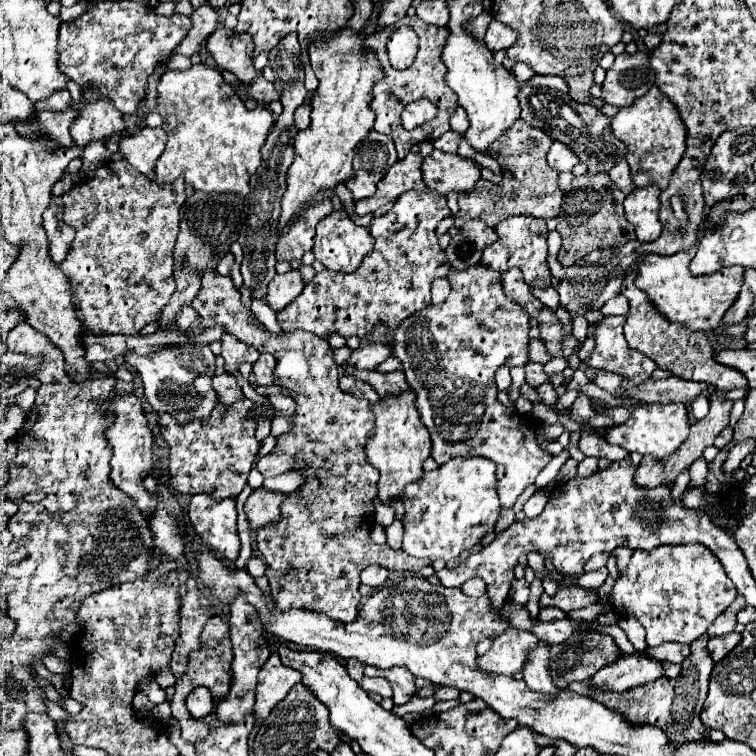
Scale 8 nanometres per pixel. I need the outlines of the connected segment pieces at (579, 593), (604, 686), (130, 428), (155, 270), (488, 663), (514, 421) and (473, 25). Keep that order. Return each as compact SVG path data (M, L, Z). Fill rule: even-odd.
M572 585L572 587L564 587L564 589L558 589L556 597L548 597L546 593L542 595L540 599L540 605L546 607L546 605L554 605L562 611L572 611L572 609L582 609L590 603L596 603L598 601L598 595L596 591L586 591L578 585Z
M634 653L602 667L594 677L590 677L590 685L598 691L624 693L636 685L652 683L662 675L664 671L660 661L650 659L644 653Z
M124 395L124 397L114 397L110 407L116 415L114 425L110 425L106 431L106 437L114 451L110 479L120 491L124 491L128 497L132 497L132 501L136 501L136 507L144 513L144 519L150 521L152 513L156 511L156 497L144 489L142 481L150 475L150 471L154 467L152 465L152 433L146 425L146 415L142 411L142 403L134 395Z
M106 161L100 165L92 179L74 185L62 195L64 223L76 231L74 243L68 257L60 263L60 269L74 285L74 309L80 315L82 325L98 335L120 333L138 335L142 327L158 321L162 307L170 301L176 281L174 281L174 243L180 223L180 207L186 201L184 177L180 181L160 187L142 173L136 173L128 161Z
M506 629L502 635L498 635L492 641L492 647L488 653L478 657L476 665L484 673L496 673L496 675L514 675L522 671L524 661L528 657L528 651L546 645L530 631L518 631L518 629Z
M472 265L472 269L464 269L464 271L458 271L458 269L450 269L448 275L446 275L452 291L448 295L448 299L440 305L430 305L426 307L424 311L408 317L394 333L394 357L398 357L402 361L402 369L406 373L406 379L408 379L408 385L410 389L416 393L416 407L420 411L420 417L422 417L422 423L428 427L430 435L432 435L432 459L438 463L438 465L444 465L448 463L450 459L456 459L456 457L462 457L462 459L468 459L468 457L486 457L486 459L492 459L494 463L502 463L506 473L504 473L504 479L500 481L500 487L498 487L498 497L500 497L500 503L502 507L512 507L518 499L518 495L534 483L536 475L542 471L542 467L548 463L548 453L542 451L542 447L538 445L536 441L536 429L538 425L534 423L534 429L532 429L532 423L530 419L524 419L516 409L510 409L510 407L504 407L496 395L498 395L498 389L496 389L496 383L494 383L494 373L496 369L506 363L506 365L526 365L528 361L528 331L530 331L530 317L526 315L526 311L516 305L510 297L506 297L504 289L502 289L502 275L498 271L492 271L488 267L482 267L482 265Z
M484 10L479 16L474 17L466 24L466 31L472 31L476 39L482 39L485 36L488 23L492 15L488 10Z

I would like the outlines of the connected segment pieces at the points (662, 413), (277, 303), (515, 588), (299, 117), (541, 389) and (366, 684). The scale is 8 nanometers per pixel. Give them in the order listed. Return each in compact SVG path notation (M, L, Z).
M640 403L634 407L630 419L622 425L614 425L606 431L604 439L610 445L620 445L630 453L654 455L656 459L672 455L688 437L688 411L682 403Z
M288 271L284 275L274 275L274 279L268 285L268 303L278 313L288 303L292 303L304 289L304 281L300 277L300 271Z
M524 578L521 580L514 580L511 585L511 591L509 593L510 599L512 598L513 602L525 605L529 599L530 587L527 585Z
M300 105L298 109L296 109L296 113L294 113L294 127L298 129L298 131L302 131L302 129L306 129L310 125L310 107L308 105Z
M546 381L546 383L543 383L542 385L538 386L536 388L536 392L541 397L543 402L548 406L554 405L560 397L555 392L554 388L552 387L552 384L549 381Z
M362 677L358 681L358 685L368 691L368 693L378 693L382 697L392 697L392 687L388 685L388 681L384 679L370 679L370 677Z

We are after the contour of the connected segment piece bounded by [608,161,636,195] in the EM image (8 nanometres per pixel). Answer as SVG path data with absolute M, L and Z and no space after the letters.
M626 161L616 163L616 167L612 167L612 169L608 171L608 175L610 175L610 179L612 179L616 185L620 185L620 189L622 189L626 195L636 189L634 183L632 183L632 179L630 179L630 169L628 169L628 163L626 163Z

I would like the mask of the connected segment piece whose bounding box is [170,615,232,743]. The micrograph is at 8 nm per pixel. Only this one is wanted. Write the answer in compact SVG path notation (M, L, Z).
M218 615L210 617L200 633L200 649L196 649L196 653L192 653L192 669L188 669L188 673L184 673L184 677L174 684L175 693L170 701L172 717L180 721L182 739L186 739L190 743L202 741L208 735L208 727L204 727L202 721L192 721L190 713L186 711L185 700L190 691L193 691L196 685L206 685L212 691L212 697L224 697L230 689L228 677L230 677L230 665L232 665L232 647L230 647L228 633L230 633L228 625L222 621L222 617L218 617Z

